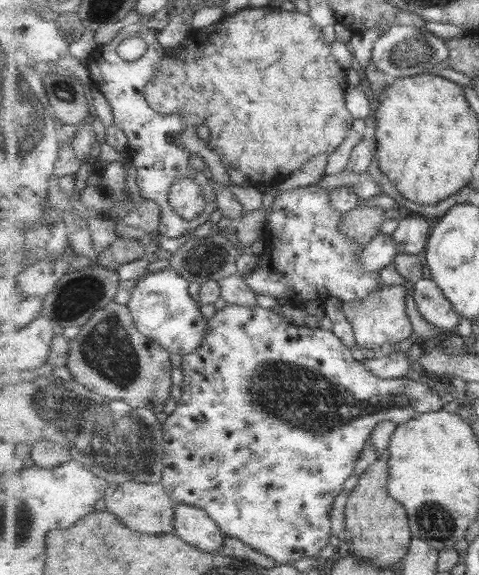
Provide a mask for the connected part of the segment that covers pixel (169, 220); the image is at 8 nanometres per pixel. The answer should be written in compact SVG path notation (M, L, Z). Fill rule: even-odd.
M140 24L138 35L148 43L148 53L136 61L126 61L120 57L118 50L112 53L112 43L116 41L118 45L127 37L124 37L124 29L108 44L97 46L92 50L92 64L90 65L90 77L94 87L96 87L109 102L113 113L113 123L120 128L127 137L128 157L137 169L137 177L135 183L139 188L140 195L144 198L152 199L160 205L161 209L161 224L158 228L158 233L166 237L182 237L184 233L190 229L196 229L198 225L206 223L210 219L210 215L214 213L214 209L218 209L217 193L212 185L212 178L205 175L205 171L194 169L191 164L191 155L178 143L174 143L174 135L186 131L184 121L180 115L162 115L160 112L152 109L145 96L145 87L147 83L155 77L158 71L158 65L164 55L167 53L167 48L164 48L157 39L156 32L146 29L144 24ZM189 177L194 179L196 183L201 185L203 194L206 197L207 204L205 205L203 214L200 217L187 221L182 219L176 211L170 206L168 195L170 195L170 187L175 181Z

